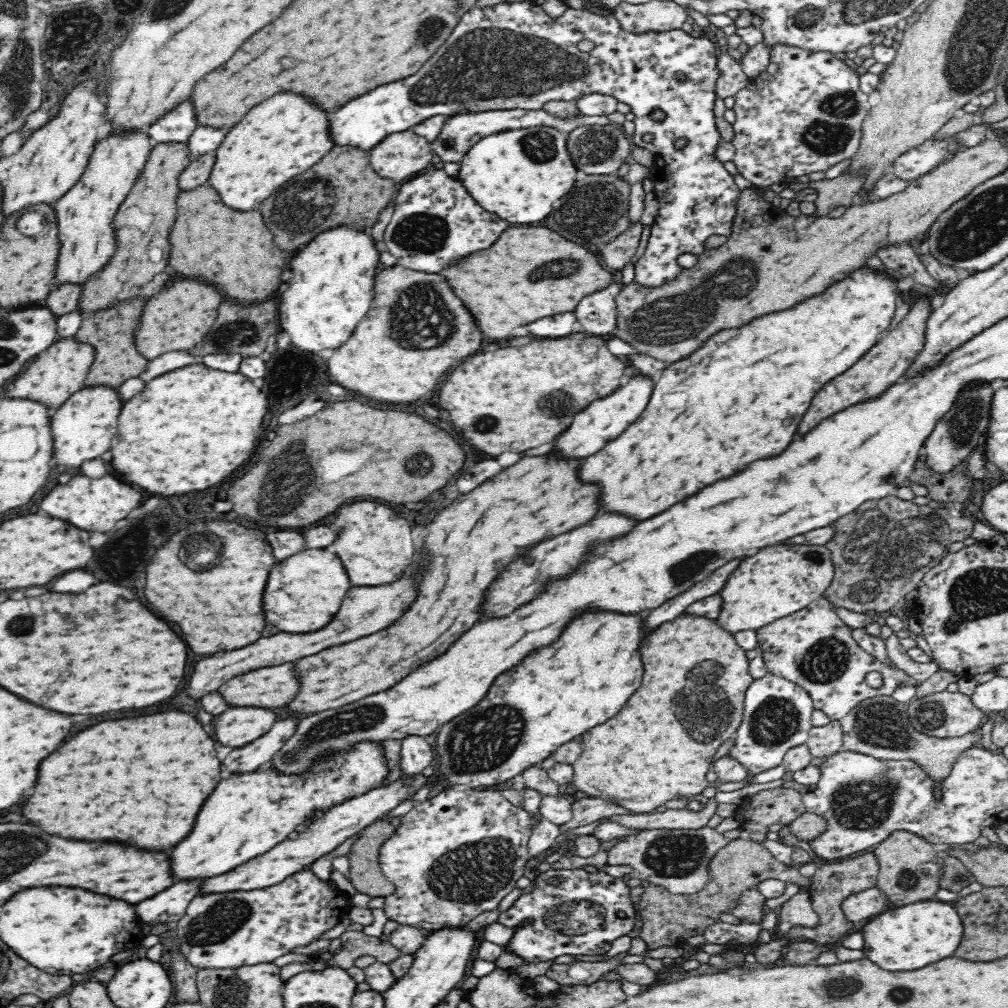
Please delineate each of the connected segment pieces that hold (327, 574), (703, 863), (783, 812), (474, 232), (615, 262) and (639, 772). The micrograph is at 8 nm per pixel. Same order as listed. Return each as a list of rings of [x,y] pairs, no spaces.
[[[324,548],[304,550],[282,562],[278,562],[266,584],[264,612],[266,620],[282,632],[310,632],[326,626],[342,606],[342,600],[350,588],[348,574],[340,558]]]
[[[669,828],[634,829],[632,834],[618,836],[607,852],[606,864],[610,866],[631,866],[632,873],[626,878],[637,878],[650,886],[660,886],[666,892],[676,895],[692,895],[704,890],[714,878],[710,875],[712,857],[731,840],[715,828],[684,830]]]
[[[792,788],[762,790],[743,801],[734,816],[740,822],[740,829],[747,838],[762,843],[771,836],[768,831],[769,825],[782,824],[782,826],[788,826],[804,812],[804,803],[801,798],[802,794]]]
[[[433,168],[401,185],[392,200],[393,216],[382,237],[387,251],[396,257],[396,265],[438,274],[468,254],[490,248],[510,228],[508,222],[484,212],[466,190],[457,177],[450,177],[444,169]]]
[[[640,220],[631,222],[622,234],[600,248],[600,256],[608,268],[622,269],[624,264],[632,260],[640,242],[643,226]]]
[[[678,616],[672,622],[658,626],[650,634],[650,644],[646,648],[642,648],[640,654],[642,654],[642,662],[644,662],[644,670],[646,670],[644,672],[642,690],[638,690],[628,700],[630,704],[618,716],[614,716],[612,720],[596,726],[596,728],[592,728],[588,734],[584,734],[580,738],[575,738],[582,744],[582,750],[578,760],[574,764],[571,764],[573,766],[573,783],[578,790],[585,792],[588,797],[603,798],[604,800],[615,802],[626,808],[626,810],[636,814],[652,812],[654,808],[658,808],[658,806],[676,798],[676,796],[694,796],[700,794],[708,786],[706,772],[712,766],[712,758],[714,758],[714,754],[716,754],[716,750],[720,748],[721,744],[724,744],[726,740],[735,736],[736,730],[738,730],[738,726],[742,722],[745,692],[754,681],[754,678],[749,674],[749,660],[746,657],[746,648],[740,648],[736,644],[734,636],[728,634],[728,632],[724,632],[724,628],[720,628],[720,624],[716,620],[708,620],[708,618],[702,618],[702,616]]]

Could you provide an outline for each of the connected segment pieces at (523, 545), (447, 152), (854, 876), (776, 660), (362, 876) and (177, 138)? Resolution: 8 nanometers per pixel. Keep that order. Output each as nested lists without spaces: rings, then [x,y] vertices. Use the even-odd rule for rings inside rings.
[[[554,454],[524,456],[518,464],[502,470],[496,478],[486,480],[470,494],[458,496],[428,524],[430,532],[424,538],[424,546],[430,550],[432,562],[420,578],[416,602],[391,627],[364,636],[360,640],[328,648],[316,656],[302,658],[296,666],[302,688],[300,694],[288,704],[288,710],[298,716],[346,706],[364,696],[392,688],[406,676],[410,676],[414,670],[418,670],[420,664],[426,664],[428,660],[440,656],[440,652],[446,652],[452,643],[468,628],[472,628],[472,624],[480,618],[482,594],[504,570],[498,566],[506,566],[538,542],[578,528],[580,524],[596,516],[596,510],[600,508],[600,486],[584,484],[578,470],[578,460],[572,458],[558,458]]]
[[[498,109],[488,112],[472,112],[472,114],[462,114],[447,117],[440,134],[436,140],[432,140],[430,144],[431,150],[438,154],[438,158],[442,162],[462,162],[464,154],[472,148],[472,144],[476,144],[478,140],[482,140],[484,136],[490,136],[492,132],[506,132],[508,128],[532,128],[532,126],[552,126],[560,127],[560,129],[569,133],[579,126],[606,126],[612,124],[607,116],[586,116],[581,114],[579,117],[571,119],[562,119],[548,115],[544,109],[524,110],[524,109]]]
[[[861,852],[841,860],[833,860],[817,867],[816,873],[810,880],[809,896],[813,910],[818,914],[816,926],[792,926],[788,929],[785,938],[772,940],[768,944],[759,945],[754,954],[758,962],[766,966],[772,966],[776,960],[780,960],[788,946],[798,941],[812,941],[819,945],[836,943],[840,938],[847,937],[852,931],[858,929],[857,925],[847,919],[841,910],[842,902],[851,895],[878,888],[879,866],[876,857],[872,852]]]
[[[822,596],[820,600],[812,602],[808,608],[804,608],[800,612],[793,612],[790,616],[784,616],[780,620],[772,622],[772,624],[759,628],[754,632],[756,634],[754,637],[756,642],[759,642],[762,646],[763,660],[768,667],[768,672],[800,685],[810,695],[814,708],[825,712],[831,720],[840,720],[858,702],[874,696],[890,696],[898,688],[898,684],[914,685],[915,681],[902,670],[899,670],[896,665],[887,666],[865,652],[854,641],[850,633],[852,629],[836,615],[834,607]],[[873,671],[881,675],[882,684],[878,688],[874,688],[865,682],[865,677]]]
[[[384,818],[364,827],[356,836],[346,854],[356,892],[370,897],[388,897],[394,893],[394,884],[384,876],[378,862],[378,848],[393,832],[394,826]]]
[[[188,98],[150,124],[148,134],[153,147],[160,142],[186,142],[198,125],[192,100]]]

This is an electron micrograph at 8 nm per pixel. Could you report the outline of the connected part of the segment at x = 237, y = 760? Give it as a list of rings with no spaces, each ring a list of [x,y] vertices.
[[[283,718],[277,720],[268,732],[265,732],[252,740],[250,744],[244,744],[242,748],[234,748],[228,752],[222,760],[222,764],[228,768],[228,772],[254,772],[270,764],[271,758],[284,746],[284,743],[295,735],[300,718]]]

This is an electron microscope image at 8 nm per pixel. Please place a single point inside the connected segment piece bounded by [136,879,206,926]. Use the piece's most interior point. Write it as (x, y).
(169, 906)

